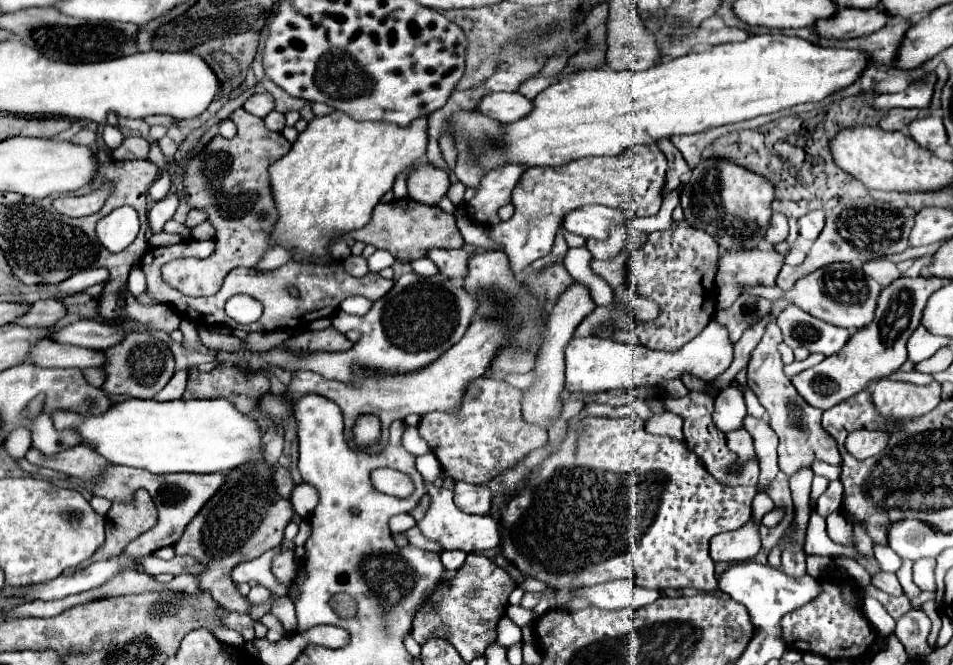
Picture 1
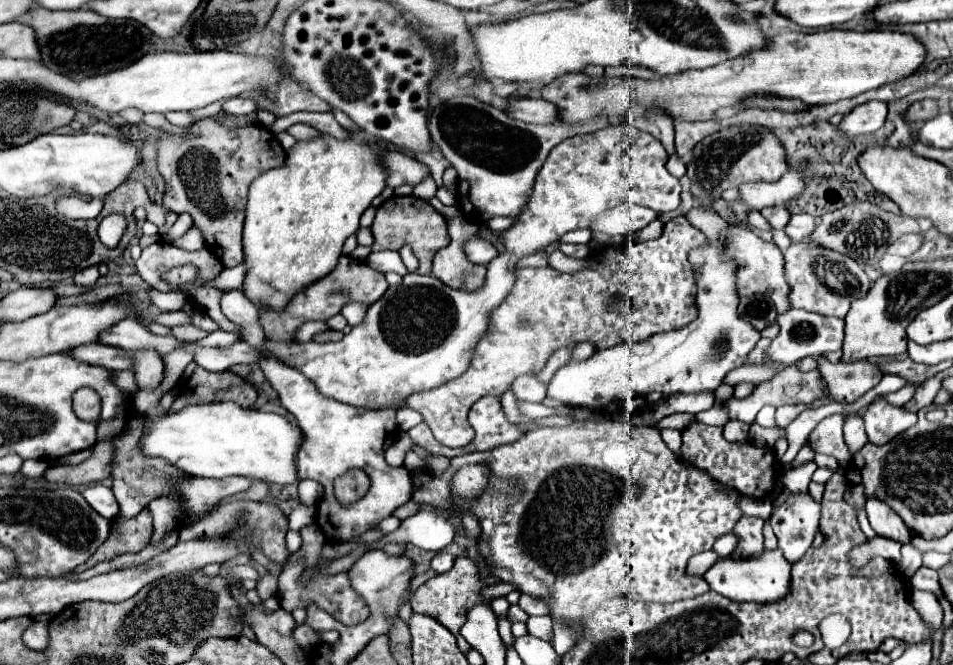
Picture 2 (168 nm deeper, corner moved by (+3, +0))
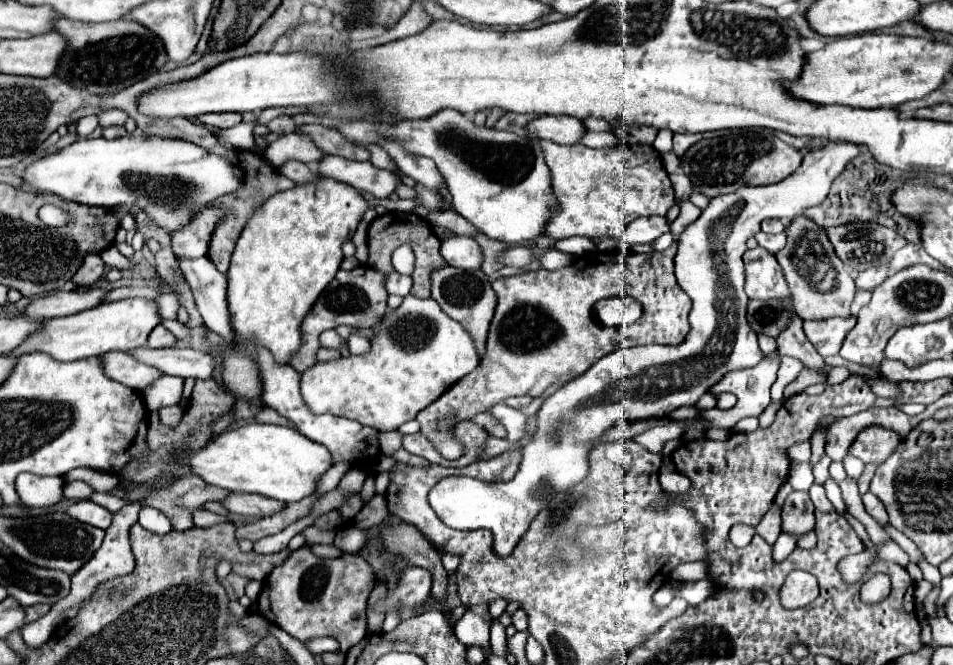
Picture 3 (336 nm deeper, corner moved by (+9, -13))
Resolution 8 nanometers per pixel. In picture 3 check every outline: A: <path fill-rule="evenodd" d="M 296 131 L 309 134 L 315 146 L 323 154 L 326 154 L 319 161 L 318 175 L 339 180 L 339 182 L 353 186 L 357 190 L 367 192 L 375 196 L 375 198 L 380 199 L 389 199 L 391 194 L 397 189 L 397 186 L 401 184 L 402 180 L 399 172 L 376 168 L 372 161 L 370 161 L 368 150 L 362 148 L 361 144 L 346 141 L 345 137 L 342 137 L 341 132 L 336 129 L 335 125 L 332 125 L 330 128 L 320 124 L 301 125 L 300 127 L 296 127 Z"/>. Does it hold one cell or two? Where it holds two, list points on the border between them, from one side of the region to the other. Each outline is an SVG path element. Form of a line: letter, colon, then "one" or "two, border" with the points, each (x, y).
A: two, border (326, 155), (333, 154), (355, 160), (369, 161)

